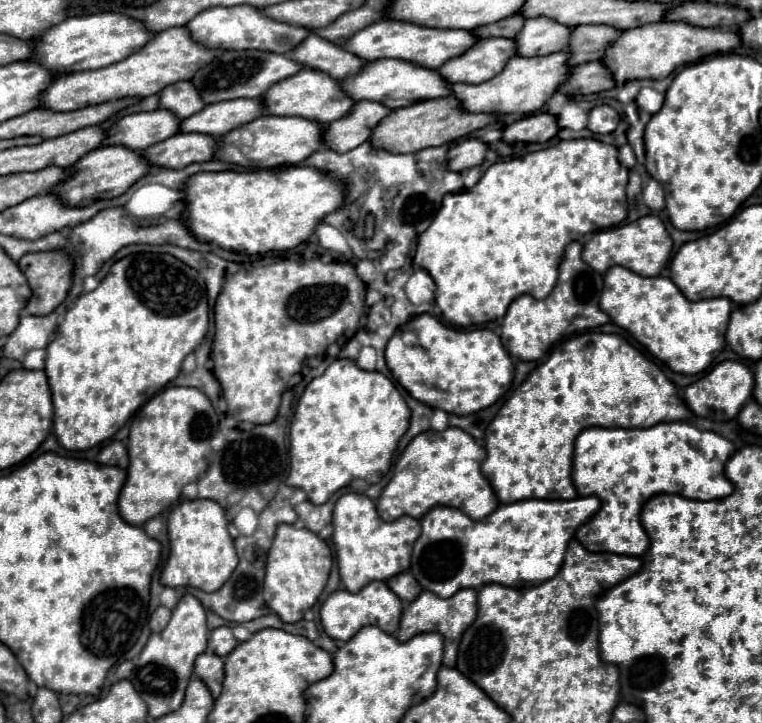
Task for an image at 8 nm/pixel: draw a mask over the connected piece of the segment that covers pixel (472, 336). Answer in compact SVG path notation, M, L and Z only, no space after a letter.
M429 314L415 316L407 324L403 324L393 338L387 344L385 350L385 360L387 366L393 374L393 378L419 402L431 406L431 408L441 408L449 414L457 416L467 416L473 412L479 412L493 402L497 402L511 386L513 380L513 360L507 354L507 350L501 344L501 338L487 330L487 328L477 328L477 330L455 330L439 322L437 318Z

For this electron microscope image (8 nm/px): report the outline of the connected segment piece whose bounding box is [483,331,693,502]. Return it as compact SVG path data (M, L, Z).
M585 331L565 338L557 345L547 362L539 364L501 406L499 414L485 432L487 460L483 464L483 474L493 484L493 490L501 502L517 502L527 498L571 500L577 496L571 480L573 442L585 428L639 428L655 426L655 422L687 420L691 416L691 410L679 398L677 386L641 350L631 346L619 334Z

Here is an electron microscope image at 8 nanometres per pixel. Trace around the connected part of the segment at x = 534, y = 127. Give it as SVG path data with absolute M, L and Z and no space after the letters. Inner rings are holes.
M547 112L525 116L503 128L503 142L547 142L559 132L555 116Z

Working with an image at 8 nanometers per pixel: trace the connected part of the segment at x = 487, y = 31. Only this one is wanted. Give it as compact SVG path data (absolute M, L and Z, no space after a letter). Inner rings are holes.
M517 14L511 18L503 18L495 24L487 24L487 26L479 26L473 30L473 34L477 38L491 38L491 36L501 36L501 38L511 38L519 32L519 26L523 26L525 18L519 18Z

